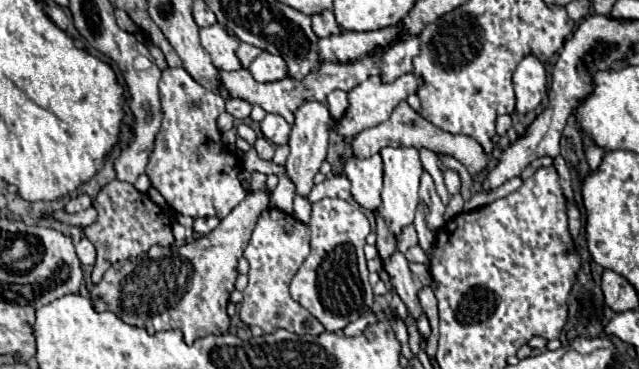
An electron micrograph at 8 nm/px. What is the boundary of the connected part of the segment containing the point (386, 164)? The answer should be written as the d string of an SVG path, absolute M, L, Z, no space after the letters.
M385 148L381 150L385 184L383 184L383 206L379 214L383 216L389 232L399 238L401 230L415 220L415 210L419 206L419 178L423 174L423 166L419 160L419 152L413 148Z

